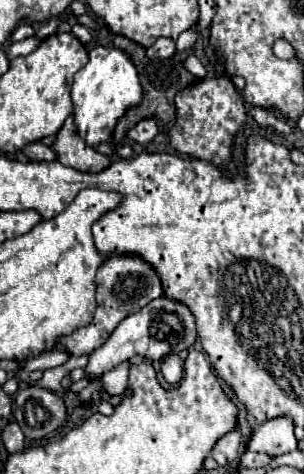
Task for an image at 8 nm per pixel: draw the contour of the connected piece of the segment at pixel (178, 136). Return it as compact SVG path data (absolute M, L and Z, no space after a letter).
M211 77L211 79L199 79L197 83L185 87L177 97L177 121L171 127L171 145L185 155L211 161L215 165L221 165L225 171L233 171L231 163L231 139L237 135L247 119L247 111L243 107L243 99L237 93L235 85L229 77Z

